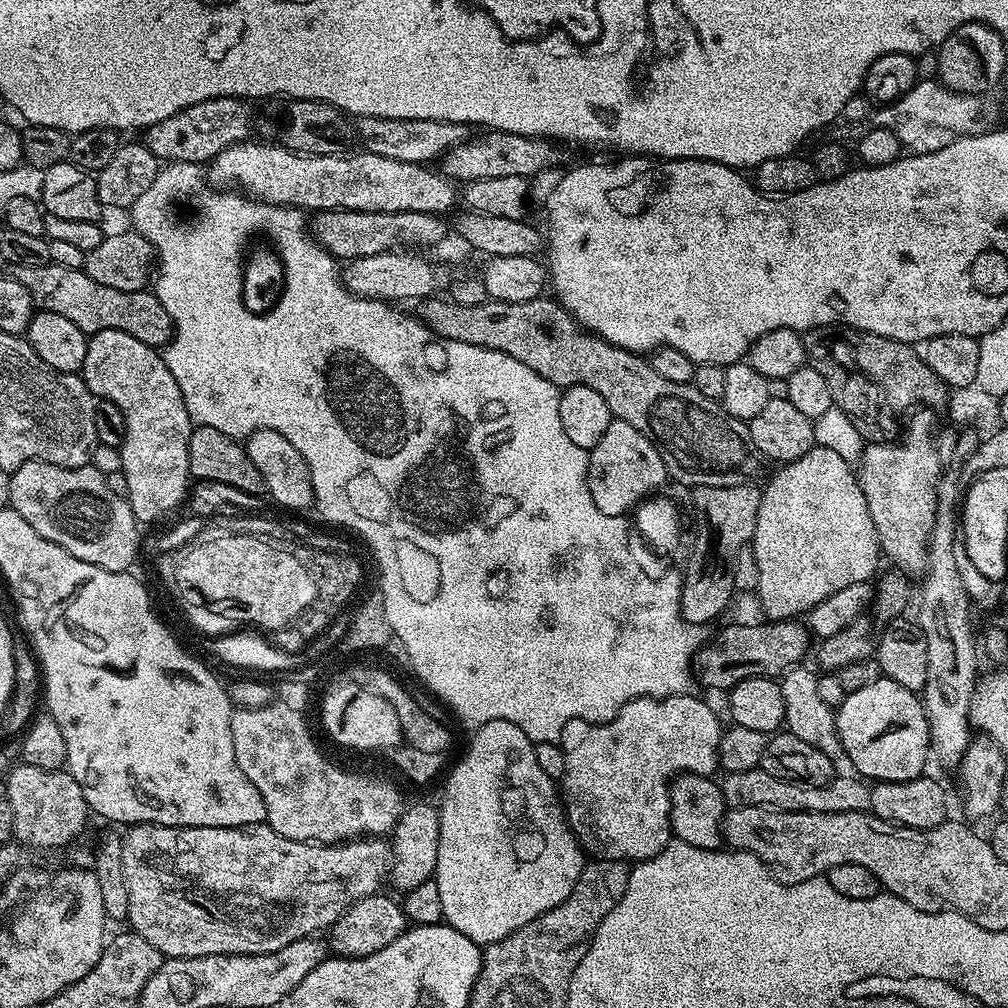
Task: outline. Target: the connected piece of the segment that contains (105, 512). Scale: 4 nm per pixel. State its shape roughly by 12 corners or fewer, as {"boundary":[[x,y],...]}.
{"boundary":[[26,462],[8,504],[42,538],[111,572],[141,529],[96,468]]}

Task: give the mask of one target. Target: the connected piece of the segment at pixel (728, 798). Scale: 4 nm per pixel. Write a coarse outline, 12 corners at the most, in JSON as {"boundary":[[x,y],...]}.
{"boundary":[[766,770],[729,772],[728,808],[866,812],[871,787],[856,774],[799,784]]}

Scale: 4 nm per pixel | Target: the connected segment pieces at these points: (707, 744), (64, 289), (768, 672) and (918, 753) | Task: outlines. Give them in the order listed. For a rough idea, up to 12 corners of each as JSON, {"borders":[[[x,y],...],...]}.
{"borders":[[[692,695],[566,722],[564,815],[589,857],[674,839],[672,781],[721,767]],[[17,268],[39,311],[86,334],[122,330],[163,349],[174,335],[155,291],[98,286],[83,268]],[[799,619],[728,624],[701,644],[695,679],[730,690],[797,667]],[[882,678],[845,695],[836,729],[868,782],[925,775],[917,693]]]}

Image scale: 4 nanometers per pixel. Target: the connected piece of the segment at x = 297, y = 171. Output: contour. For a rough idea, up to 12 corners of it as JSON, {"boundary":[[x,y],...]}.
{"boundary":[[235,144],[207,179],[312,214],[450,211],[432,166]]}

